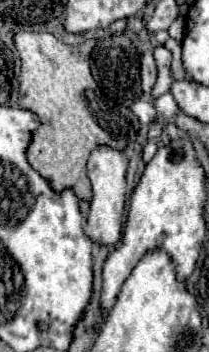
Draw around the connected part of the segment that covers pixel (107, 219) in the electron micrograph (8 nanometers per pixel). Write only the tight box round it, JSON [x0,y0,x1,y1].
[85,147,127,245]

